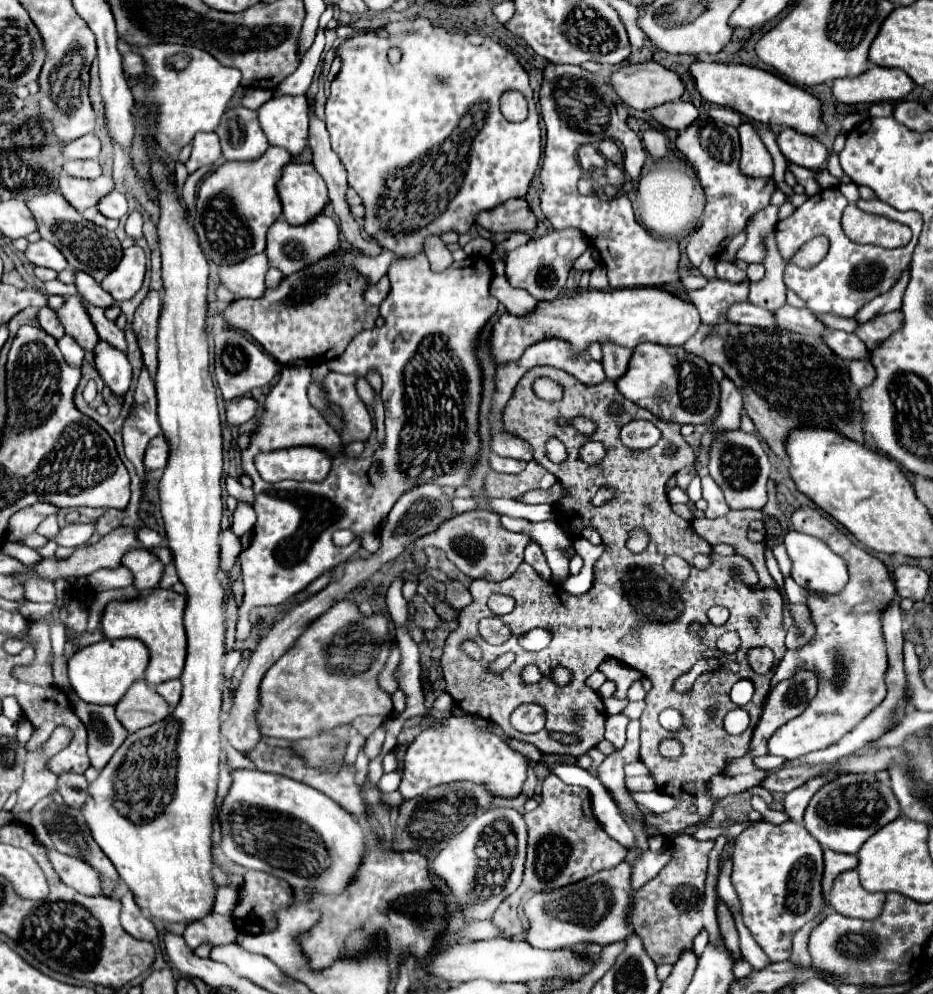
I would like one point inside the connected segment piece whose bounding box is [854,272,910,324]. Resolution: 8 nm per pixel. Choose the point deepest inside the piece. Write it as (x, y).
(888, 302)

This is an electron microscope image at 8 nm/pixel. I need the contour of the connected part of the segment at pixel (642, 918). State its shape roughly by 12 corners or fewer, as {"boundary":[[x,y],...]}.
{"boundary":[[686,832],[634,898],[634,932],[674,964],[702,930],[708,852]]}

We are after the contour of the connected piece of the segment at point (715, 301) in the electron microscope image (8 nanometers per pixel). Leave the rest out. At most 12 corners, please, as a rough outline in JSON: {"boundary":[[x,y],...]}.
{"boundary":[[714,278],[690,290],[702,322],[716,324],[748,298],[750,280]]}

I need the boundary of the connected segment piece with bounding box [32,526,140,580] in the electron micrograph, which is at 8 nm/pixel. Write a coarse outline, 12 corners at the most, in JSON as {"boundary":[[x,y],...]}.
{"boundary":[[120,526],[68,560],[44,558],[32,570],[50,580],[120,568],[140,548],[140,526]]}

